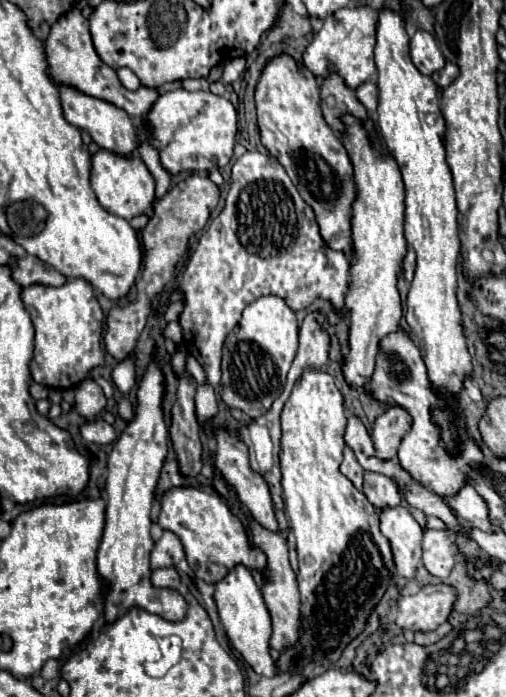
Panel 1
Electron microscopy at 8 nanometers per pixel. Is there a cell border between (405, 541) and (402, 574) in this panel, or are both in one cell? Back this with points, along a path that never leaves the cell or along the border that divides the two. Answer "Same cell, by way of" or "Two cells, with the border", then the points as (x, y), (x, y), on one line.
Same cell, by way of (406, 558)

